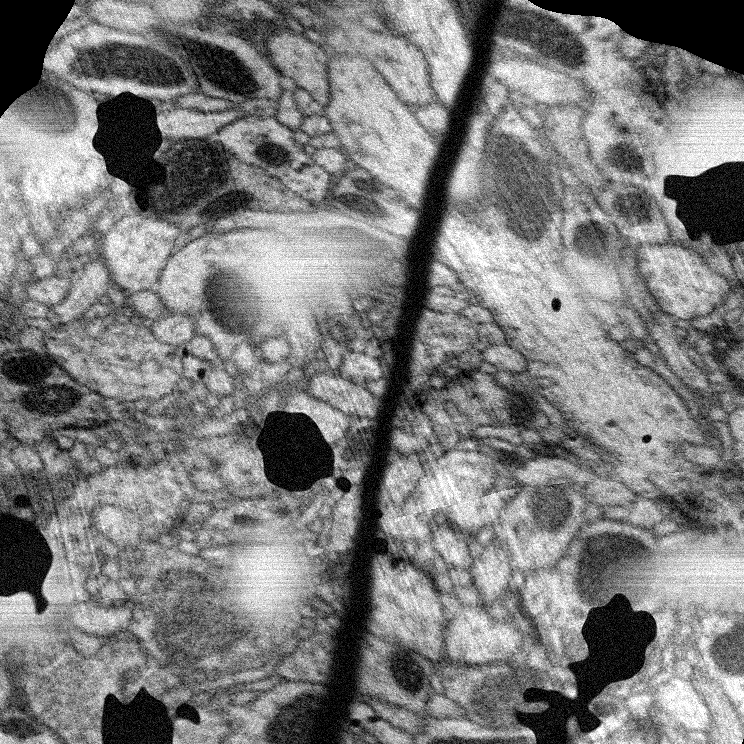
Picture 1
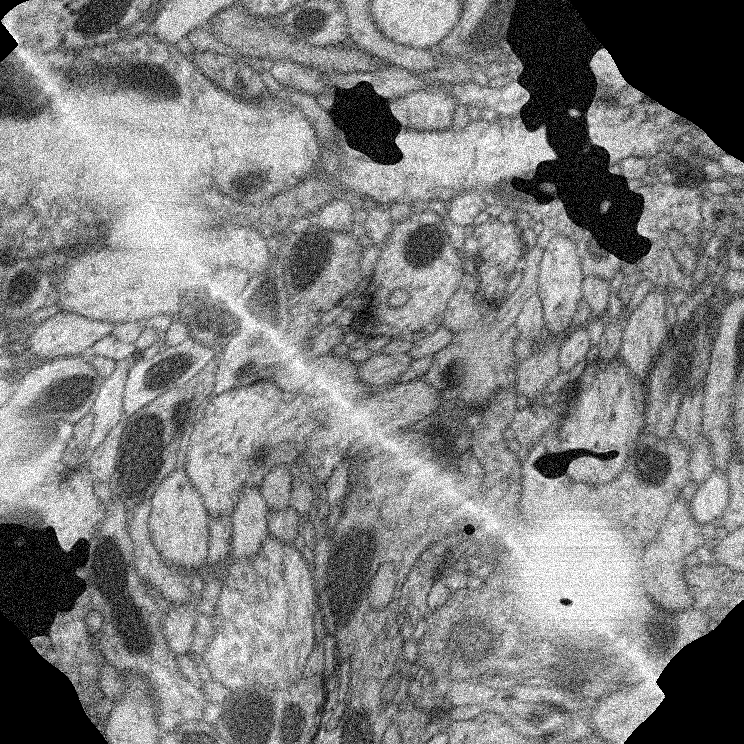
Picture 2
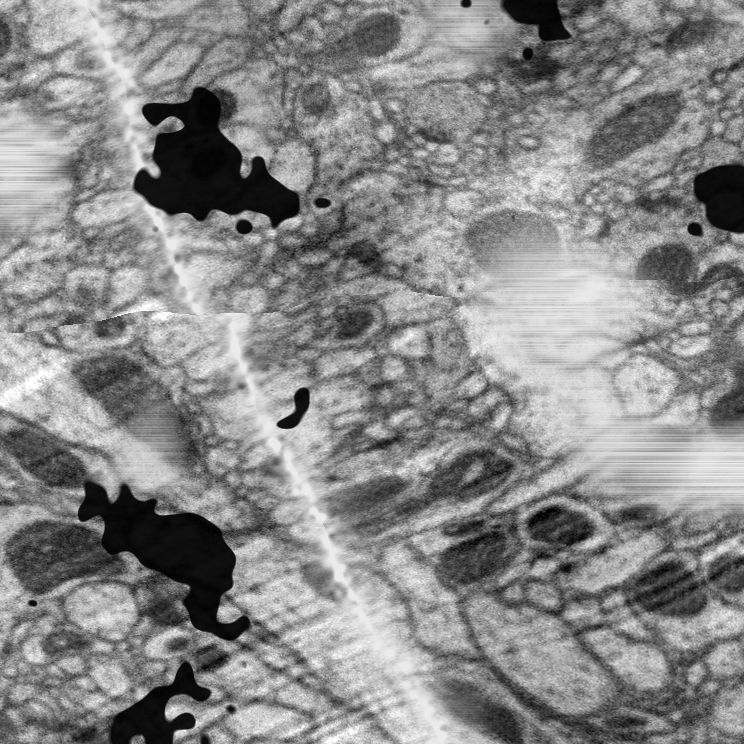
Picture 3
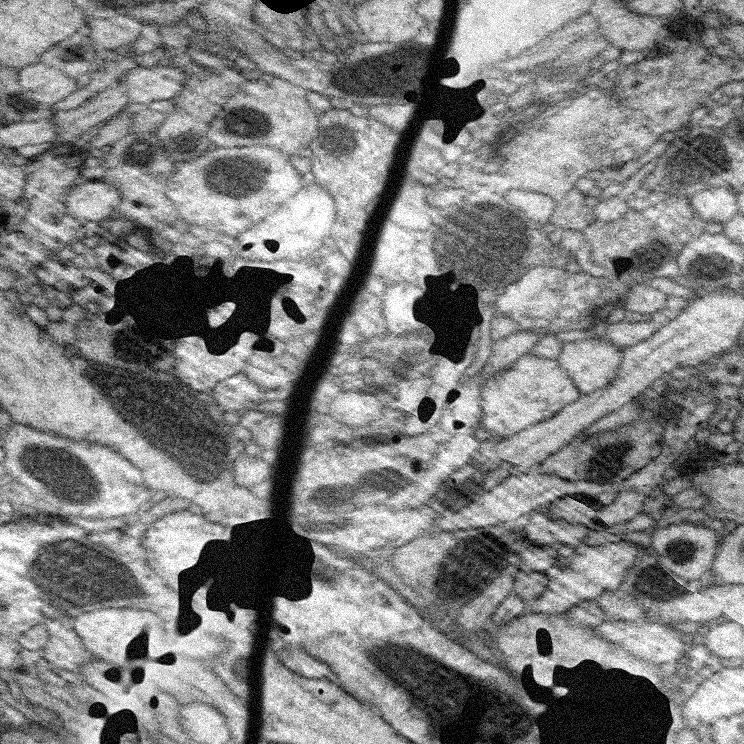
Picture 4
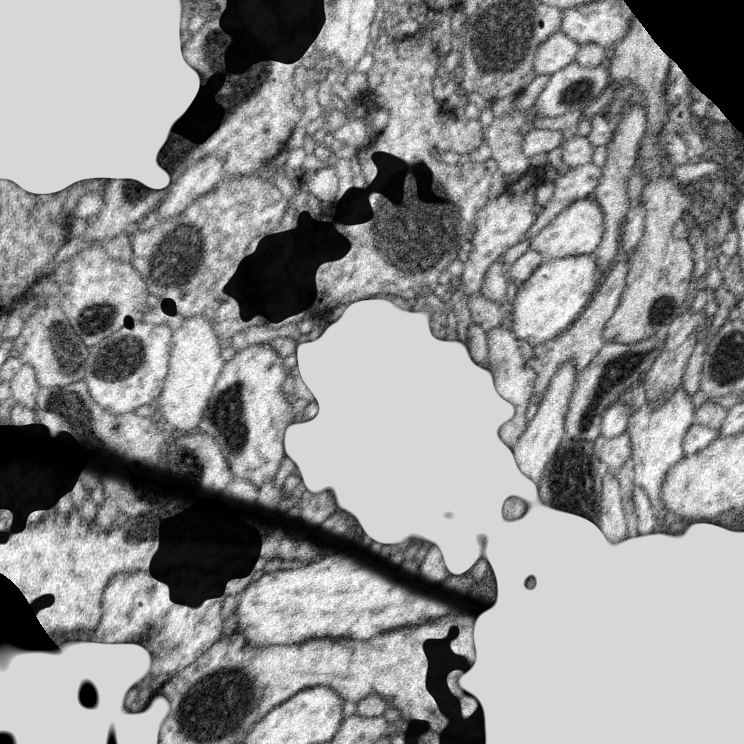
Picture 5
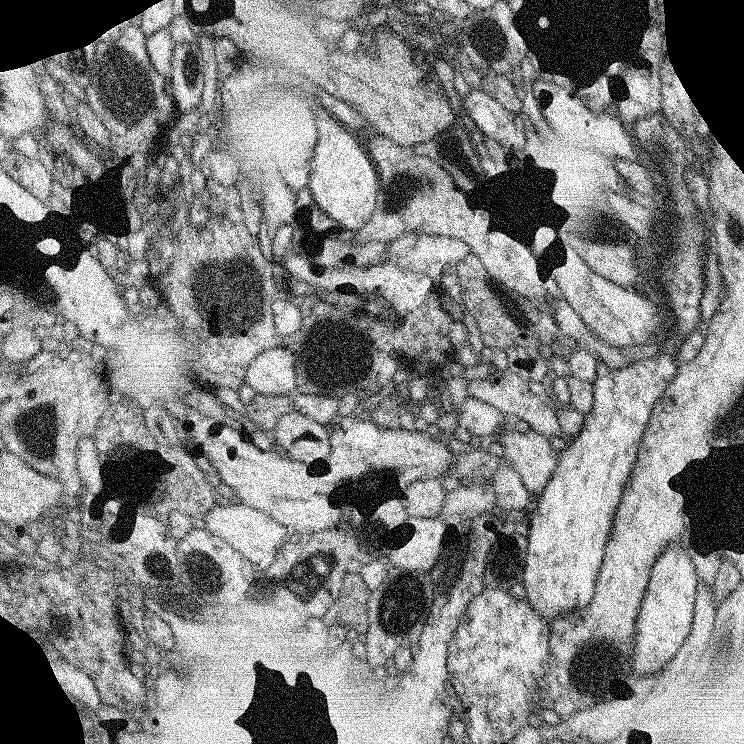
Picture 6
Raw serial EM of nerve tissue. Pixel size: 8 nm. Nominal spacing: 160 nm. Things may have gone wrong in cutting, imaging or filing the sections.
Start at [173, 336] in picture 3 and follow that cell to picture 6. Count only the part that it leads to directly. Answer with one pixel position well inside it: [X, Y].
[419, 544]

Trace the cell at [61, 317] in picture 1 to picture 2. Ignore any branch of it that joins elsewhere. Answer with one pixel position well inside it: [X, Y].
[149, 565]

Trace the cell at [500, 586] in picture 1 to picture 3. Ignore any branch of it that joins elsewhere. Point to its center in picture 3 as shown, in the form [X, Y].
[128, 283]

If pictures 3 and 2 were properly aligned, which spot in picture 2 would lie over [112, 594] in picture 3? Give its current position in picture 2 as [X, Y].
[421, 24]

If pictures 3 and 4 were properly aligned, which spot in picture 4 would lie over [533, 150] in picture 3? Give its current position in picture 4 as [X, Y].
[515, 143]

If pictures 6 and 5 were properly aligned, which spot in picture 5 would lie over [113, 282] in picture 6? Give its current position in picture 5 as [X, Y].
[367, 102]

